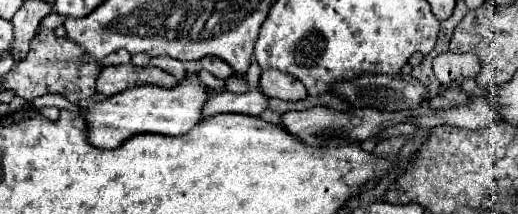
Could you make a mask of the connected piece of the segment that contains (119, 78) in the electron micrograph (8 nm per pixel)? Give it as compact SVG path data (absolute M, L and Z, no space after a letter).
M132 63L118 65L118 67L104 67L96 81L98 93L108 95L108 97L116 95L124 89L136 87L136 85L158 85L158 87L172 89L172 87L180 85L180 81L170 73L164 75L164 71L158 67L148 65L144 69L144 67L136 67Z

